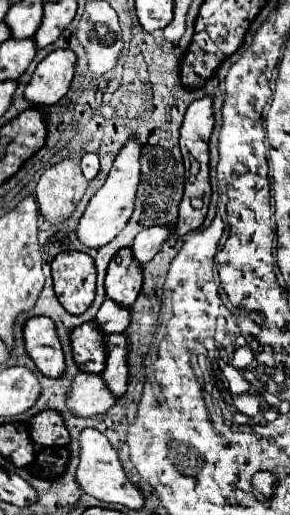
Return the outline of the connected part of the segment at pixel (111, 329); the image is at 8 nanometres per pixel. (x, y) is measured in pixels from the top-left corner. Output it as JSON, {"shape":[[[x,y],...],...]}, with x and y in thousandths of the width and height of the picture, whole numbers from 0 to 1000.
{"shape":[[[362,583],[321,621],[355,649],[410,649],[445,633],[445,598],[417,598],[390,583]]]}

